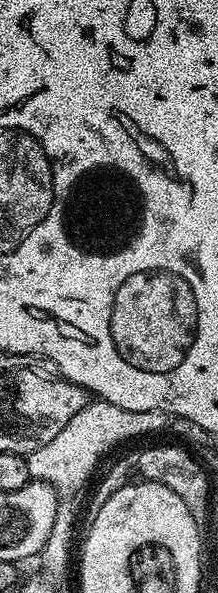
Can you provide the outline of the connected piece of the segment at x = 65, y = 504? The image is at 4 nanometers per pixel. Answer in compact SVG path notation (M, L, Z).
M91 400L81 412L77 412L77 416L73 416L73 420L69 420L69 424L65 424L65 428L61 428L61 432L57 432L57 436L53 440L49 440L49 444L41 444L41 448L37 448L32 454L26 455L29 464L29 472L32 479L36 482L47 482L54 490L59 491L59 507L57 508L57 516L53 520L53 528L49 532L49 540L43 545L39 551L38 561L43 561L43 566L51 574L63 574L67 570L67 565L72 565L73 554L71 558L71 537L75 534L75 517L79 514L79 506L75 501L79 498L79 493L87 486L87 481L91 478L91 473L99 466L99 461L116 448L119 448L122 441L130 434L138 434L140 431L152 430L163 422L162 417L155 414L128 414L124 413L124 408L117 408L113 404L102 400Z

